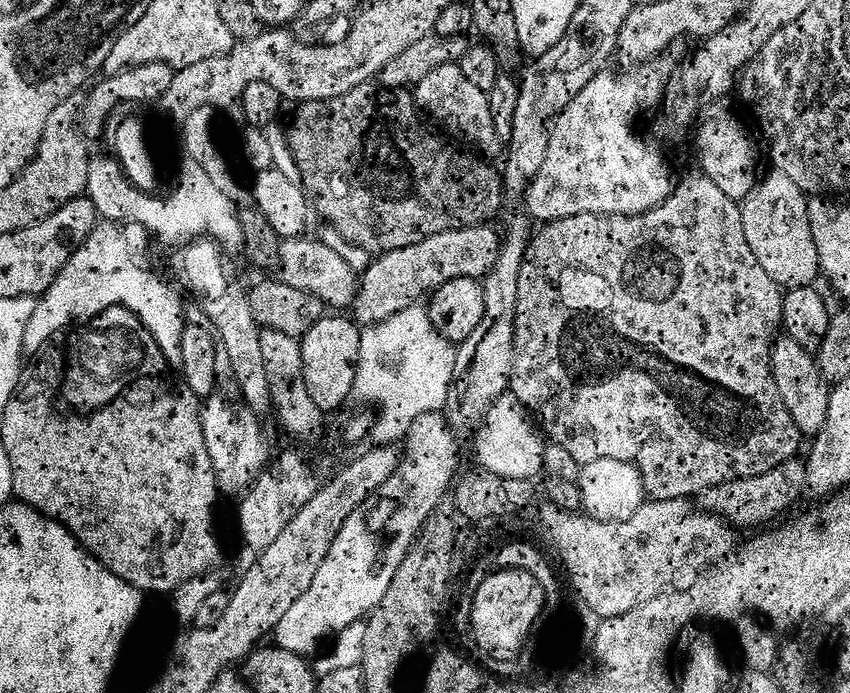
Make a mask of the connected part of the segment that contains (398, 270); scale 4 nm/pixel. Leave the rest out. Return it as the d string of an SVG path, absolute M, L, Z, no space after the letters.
M483 224L452 228L424 238L412 246L399 247L398 250L383 252L375 257L375 261L360 276L350 310L355 323L367 326L382 322L390 314L419 301L422 294L427 295L456 277L483 277L493 264L499 247L497 232L495 234L488 227Z

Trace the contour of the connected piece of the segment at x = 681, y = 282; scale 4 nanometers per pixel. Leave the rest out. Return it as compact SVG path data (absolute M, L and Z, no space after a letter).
M703 174L696 176L684 176L675 181L672 193L659 204L657 208L652 208L649 212L642 212L639 216L599 216L593 212L579 212L566 218L547 221L540 233L533 235L528 242L528 248L522 258L522 266L518 270L518 302L516 303L516 317L514 318L514 334L511 342L511 372L507 377L507 387L511 395L515 396L529 413L538 415L544 419L543 431L548 431L547 439L553 444L562 446L570 453L570 458L574 458L582 466L594 462L598 458L614 458L615 460L627 460L629 464L634 464L644 482L645 493L652 500L667 500L669 502L680 502L685 498L683 496L696 496L699 492L707 493L709 489L714 489L728 480L736 480L740 476L757 476L763 472L769 472L787 460L793 459L797 455L796 451L800 448L802 434L798 426L794 426L794 418L790 418L790 410L782 402L782 394L779 386L776 384L775 374L773 372L772 359L774 357L774 341L776 331L781 331L782 321L784 319L784 292L781 285L776 284L762 270L759 258L756 252L748 244L748 233L746 231L745 213L740 213L741 205L737 201L726 198L710 178Z

